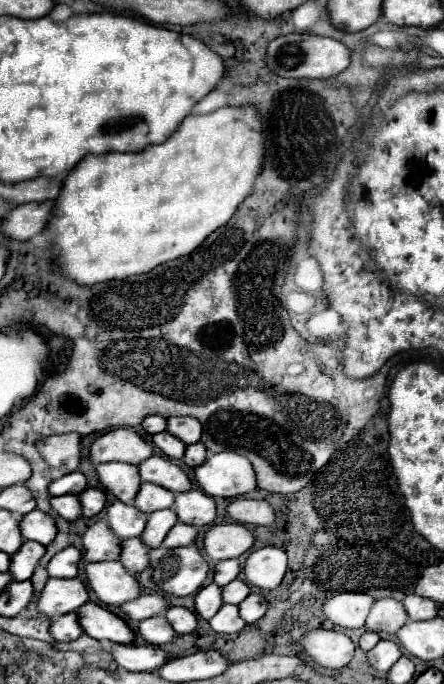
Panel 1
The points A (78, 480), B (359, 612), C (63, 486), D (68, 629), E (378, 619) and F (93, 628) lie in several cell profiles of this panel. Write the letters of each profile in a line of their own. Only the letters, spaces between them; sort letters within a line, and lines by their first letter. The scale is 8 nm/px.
A C
B
D
E
F

